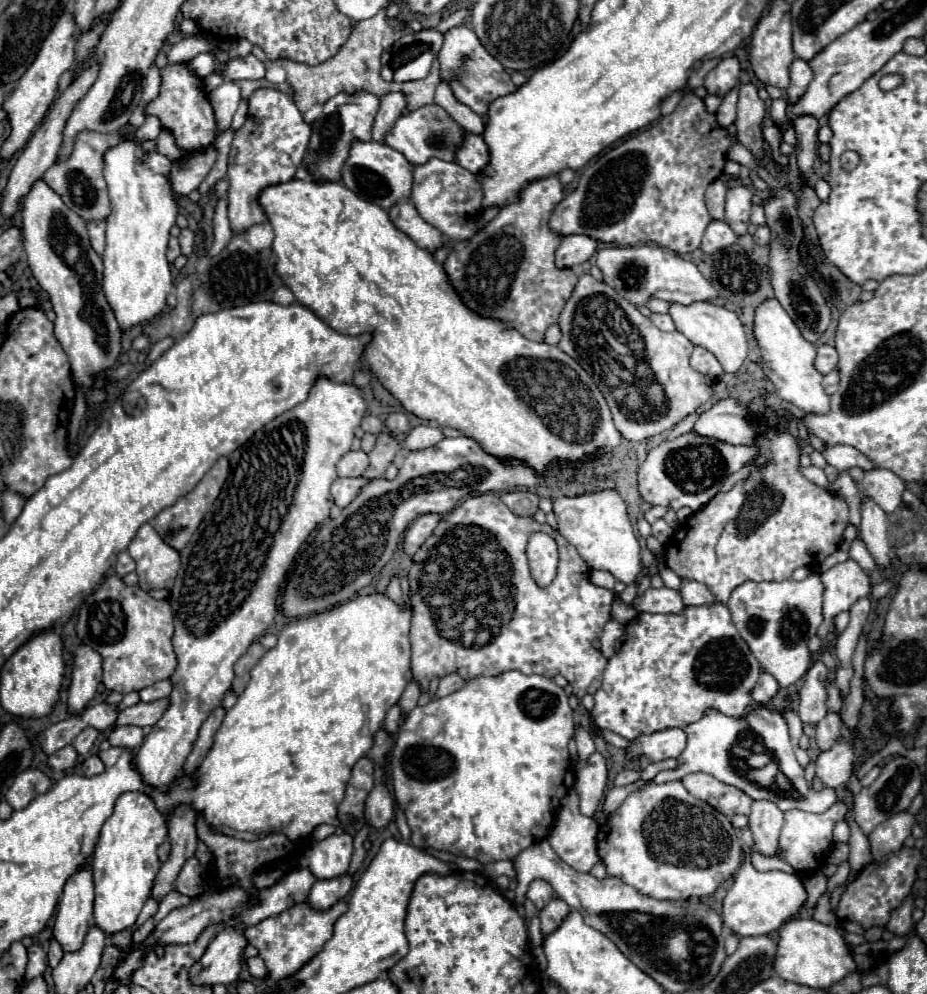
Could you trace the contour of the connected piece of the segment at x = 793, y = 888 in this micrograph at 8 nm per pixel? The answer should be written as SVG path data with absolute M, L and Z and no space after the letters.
M749 859L743 861L741 869L735 875L735 883L725 895L723 903L723 925L731 929L737 937L757 937L777 931L787 919L791 919L801 905L805 903L807 893L797 875L789 875L783 871L757 871Z

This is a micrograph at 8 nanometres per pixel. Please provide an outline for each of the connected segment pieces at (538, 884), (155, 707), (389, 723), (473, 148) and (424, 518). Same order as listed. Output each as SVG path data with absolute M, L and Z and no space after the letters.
M535 879L531 885L529 885L529 891L527 891L527 897L535 903L537 907L537 913L555 897L553 889L549 887L549 883L541 881L541 879Z
M167 699L165 701L157 701L157 703L137 703L137 705L127 707L127 709L123 709L119 713L117 725L151 727L163 715L165 707L167 707Z
M395 705L395 707L391 707L391 709L387 711L387 717L385 717L385 731L387 731L391 737L395 737L399 725L401 725L401 709L399 709L399 705Z
M467 135L465 147L457 153L457 163L475 175L489 165L489 149L481 135Z
M429 513L429 515L421 515L417 517L407 533L405 533L405 541L403 541L403 549L407 555L415 555L417 549L425 543L425 539L433 533L433 529L437 527L437 523L441 521L441 515L435 515L435 513Z

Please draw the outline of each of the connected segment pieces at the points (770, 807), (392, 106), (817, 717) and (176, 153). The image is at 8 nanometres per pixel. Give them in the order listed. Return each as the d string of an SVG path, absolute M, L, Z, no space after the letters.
M767 799L753 801L749 827L755 839L753 849L765 857L773 857L777 853L777 839L783 827L783 811L773 801Z
M389 93L381 99L381 109L375 115L375 123L373 123L373 141L383 143L385 135L393 129L395 121L399 119L399 115L405 111L405 95L401 93Z
M815 661L807 671L799 689L799 717L803 723L817 725L827 713L827 669L823 661Z
M161 131L161 135L157 137L157 153L169 157L171 161L177 161L179 157L183 157L185 153L173 143L173 135L169 135L169 131Z

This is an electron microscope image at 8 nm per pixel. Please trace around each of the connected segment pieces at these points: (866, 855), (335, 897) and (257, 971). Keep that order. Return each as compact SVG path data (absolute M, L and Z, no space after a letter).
M847 807L845 821L853 829L853 841L849 841L849 845L851 845L851 853L849 853L849 863L851 863L849 883L851 883L857 877L857 873L861 871L861 867L865 867L865 863L873 861L873 855L871 855L871 845L869 845L867 835L857 827L857 823L853 819L853 807Z
M343 875L341 879L329 879L329 881L315 881L311 887L305 903L317 911L327 911L335 903L343 901L347 893L351 891L353 879L349 875Z
M251 957L251 959L247 959L247 967L249 967L249 973L253 975L253 977L265 977L267 975L267 969L265 969L265 963L263 963L263 959L261 957Z

